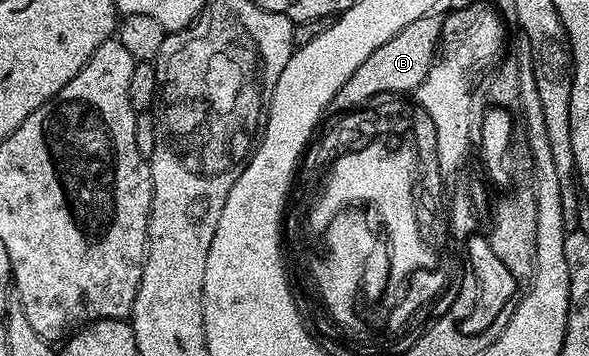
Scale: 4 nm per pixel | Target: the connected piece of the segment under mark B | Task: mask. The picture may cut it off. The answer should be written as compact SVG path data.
M433 18L417 19L412 21L412 25L404 25L404 29L400 29L400 33L392 37L392 41L380 45L380 49L376 49L376 53L372 53L372 57L368 57L368 61L364 61L364 65L360 65L360 69L356 69L356 73L352 73L348 81L344 81L336 97L332 97L331 107L355 108L356 103L367 95L373 95L374 91L414 87L414 83L418 83L422 75L428 75L428 69L434 63L438 39L442 35L442 19Z

